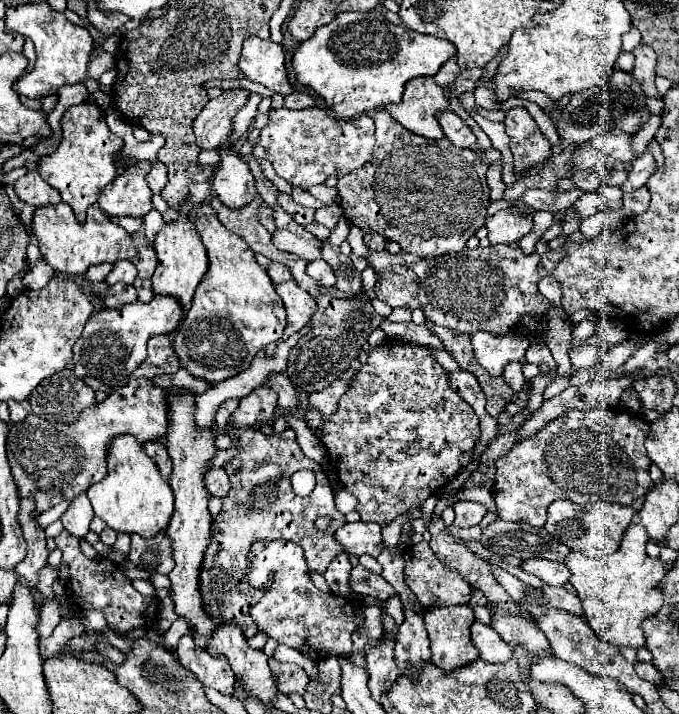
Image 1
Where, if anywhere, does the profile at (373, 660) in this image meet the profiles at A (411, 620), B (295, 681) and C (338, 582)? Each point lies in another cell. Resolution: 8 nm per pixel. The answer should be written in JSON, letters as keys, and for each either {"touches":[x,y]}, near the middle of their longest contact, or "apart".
{"A":{"touches":[395,658]},"B":"apart","C":"apart"}

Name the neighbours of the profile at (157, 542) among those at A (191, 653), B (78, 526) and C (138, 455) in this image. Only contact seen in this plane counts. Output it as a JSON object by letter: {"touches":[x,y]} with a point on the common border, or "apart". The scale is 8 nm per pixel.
{"A":"apart","B":"apart","C":{"touches":[145,536]}}

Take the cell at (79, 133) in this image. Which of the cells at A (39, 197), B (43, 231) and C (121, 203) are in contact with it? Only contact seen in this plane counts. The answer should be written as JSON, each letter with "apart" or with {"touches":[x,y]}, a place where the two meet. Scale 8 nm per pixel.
{"A":{"touches":[49,184]},"B":{"touches":[74,213]},"C":{"touches":[106,186]}}

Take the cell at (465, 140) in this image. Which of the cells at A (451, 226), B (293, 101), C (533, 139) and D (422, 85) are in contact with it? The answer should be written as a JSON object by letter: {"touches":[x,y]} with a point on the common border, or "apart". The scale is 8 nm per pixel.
{"A":{"touches":[454,144]},"B":"apart","C":"apart","D":{"touches":[438,121]}}

